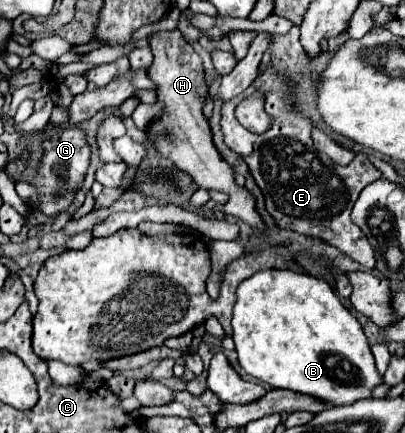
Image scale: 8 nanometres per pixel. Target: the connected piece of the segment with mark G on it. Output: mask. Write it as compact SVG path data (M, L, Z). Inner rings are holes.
M48 124L44 128L44 158L38 166L36 180L34 182L18 180L16 182L18 196L32 210L40 210L46 216L54 218L62 214L74 202L76 192L84 184L84 178L90 166L90 156L92 156L92 150L86 142L86 134L80 128L62 128L62 126Z

